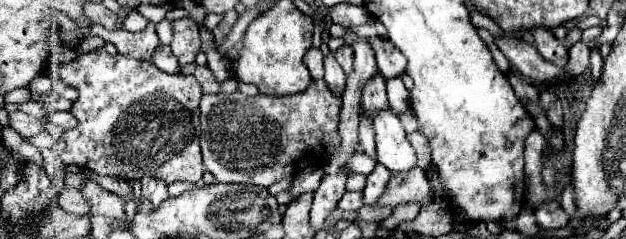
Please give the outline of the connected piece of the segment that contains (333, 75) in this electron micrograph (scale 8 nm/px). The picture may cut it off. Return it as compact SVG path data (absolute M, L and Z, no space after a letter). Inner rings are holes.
M333 55L325 57L325 83L337 97L341 97L341 93L345 91L345 85L347 85L347 75L339 67L339 63L333 59Z

